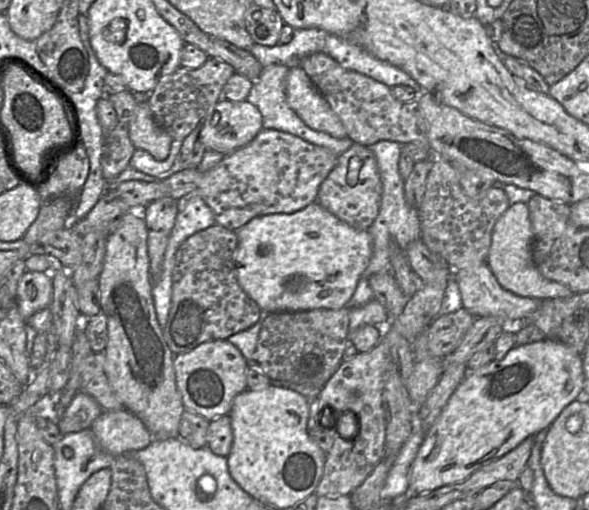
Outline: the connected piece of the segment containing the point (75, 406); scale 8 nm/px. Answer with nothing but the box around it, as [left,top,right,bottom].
[53,392,103,435]

